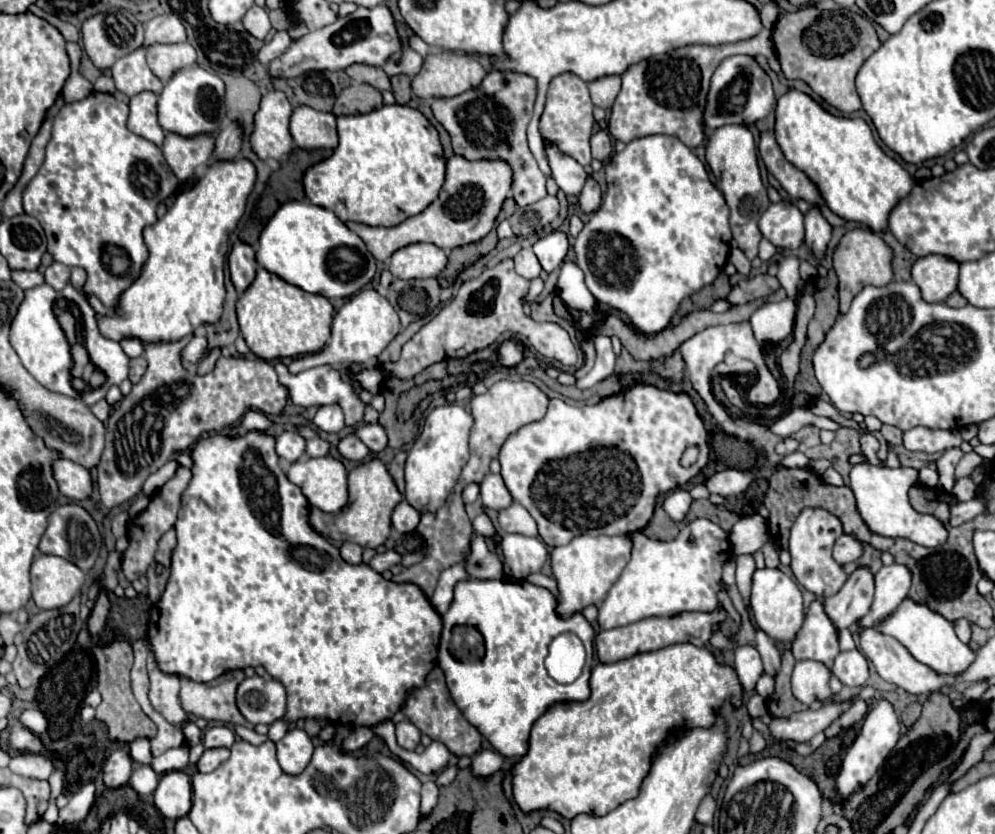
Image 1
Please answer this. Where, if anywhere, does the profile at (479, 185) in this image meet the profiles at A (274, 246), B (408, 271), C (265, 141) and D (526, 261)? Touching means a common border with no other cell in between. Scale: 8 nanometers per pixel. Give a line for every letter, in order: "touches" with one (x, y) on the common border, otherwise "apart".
A: touches (364, 241)
B: touches (418, 242)
C: apart
D: apart

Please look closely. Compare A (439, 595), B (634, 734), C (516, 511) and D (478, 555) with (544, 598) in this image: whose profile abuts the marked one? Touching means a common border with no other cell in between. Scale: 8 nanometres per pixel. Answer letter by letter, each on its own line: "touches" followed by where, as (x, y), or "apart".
A: touches (453, 596)
B: touches (556, 704)
C: apart
D: touches (484, 579)

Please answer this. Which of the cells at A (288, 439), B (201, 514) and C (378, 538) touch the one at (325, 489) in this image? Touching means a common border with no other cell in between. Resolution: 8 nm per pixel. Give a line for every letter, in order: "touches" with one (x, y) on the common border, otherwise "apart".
A: touches (296, 460)
B: touches (298, 486)
C: touches (348, 494)

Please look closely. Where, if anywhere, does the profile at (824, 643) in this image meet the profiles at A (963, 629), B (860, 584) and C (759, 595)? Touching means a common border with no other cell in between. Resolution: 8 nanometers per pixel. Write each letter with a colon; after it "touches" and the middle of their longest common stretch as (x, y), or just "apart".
A: apart
B: touches (829, 615)
C: touches (798, 632)

